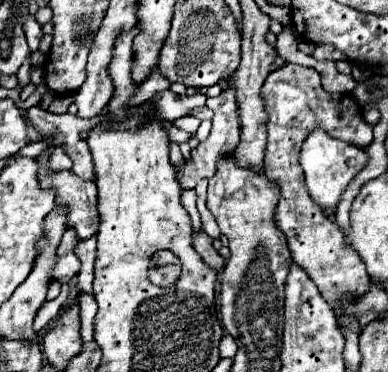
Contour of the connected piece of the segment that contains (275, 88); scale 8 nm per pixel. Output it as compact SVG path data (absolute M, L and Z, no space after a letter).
M284 63L280 69L272 71L266 77L260 97L268 113L264 171L268 173L268 179L278 181L282 187L280 203L276 207L276 223L288 239L294 263L306 271L306 275L318 287L320 295L334 309L338 309L342 295L360 295L364 289L368 289L370 275L356 249L346 247L346 237L338 225L332 219L324 217L308 197L298 153L306 137L316 129L322 129L330 137L350 145L368 147L372 143L372 125L364 121L362 107L352 93L326 93L320 81L320 73L312 67Z

